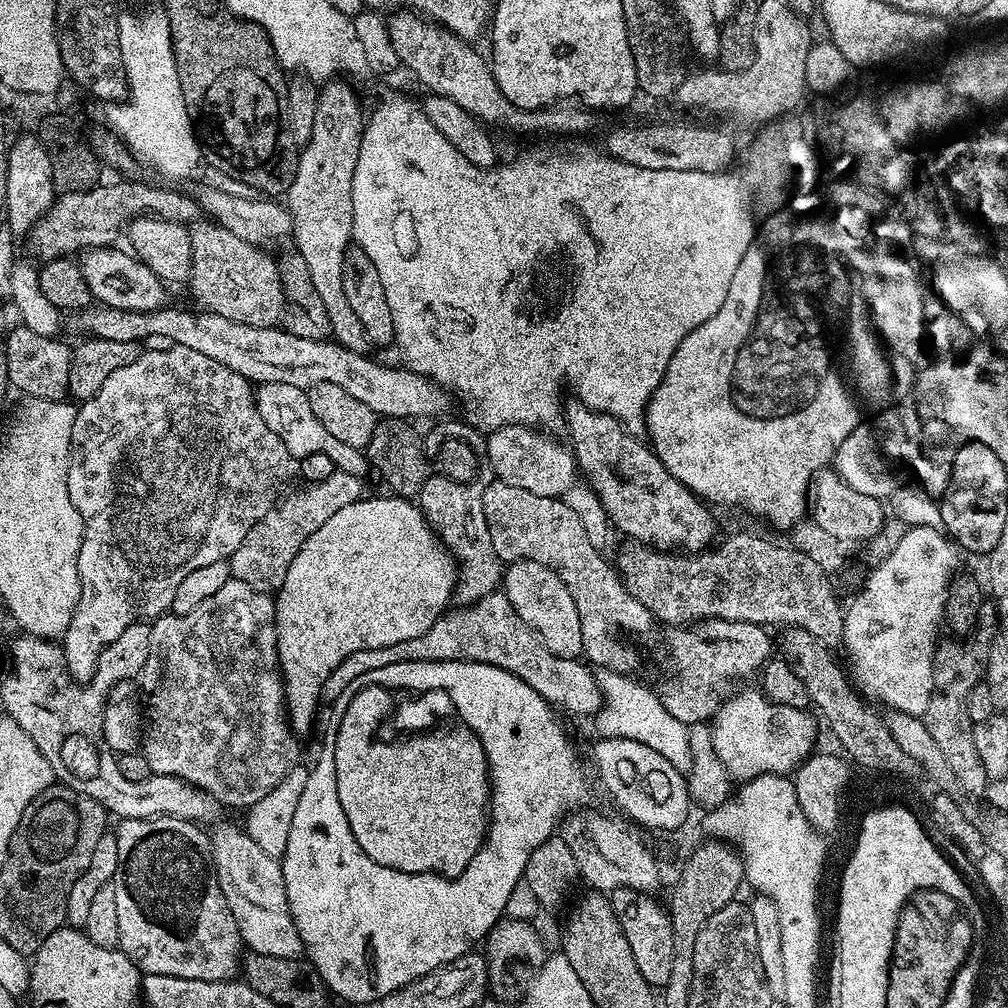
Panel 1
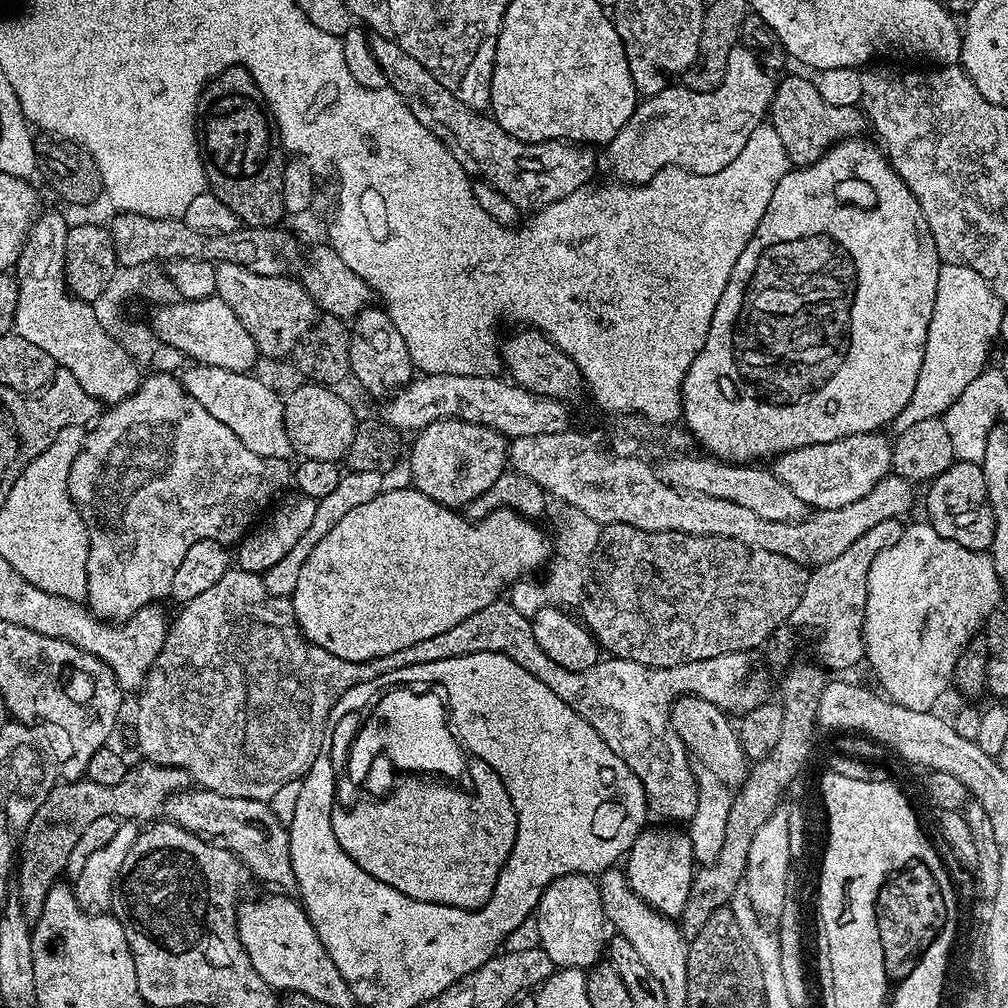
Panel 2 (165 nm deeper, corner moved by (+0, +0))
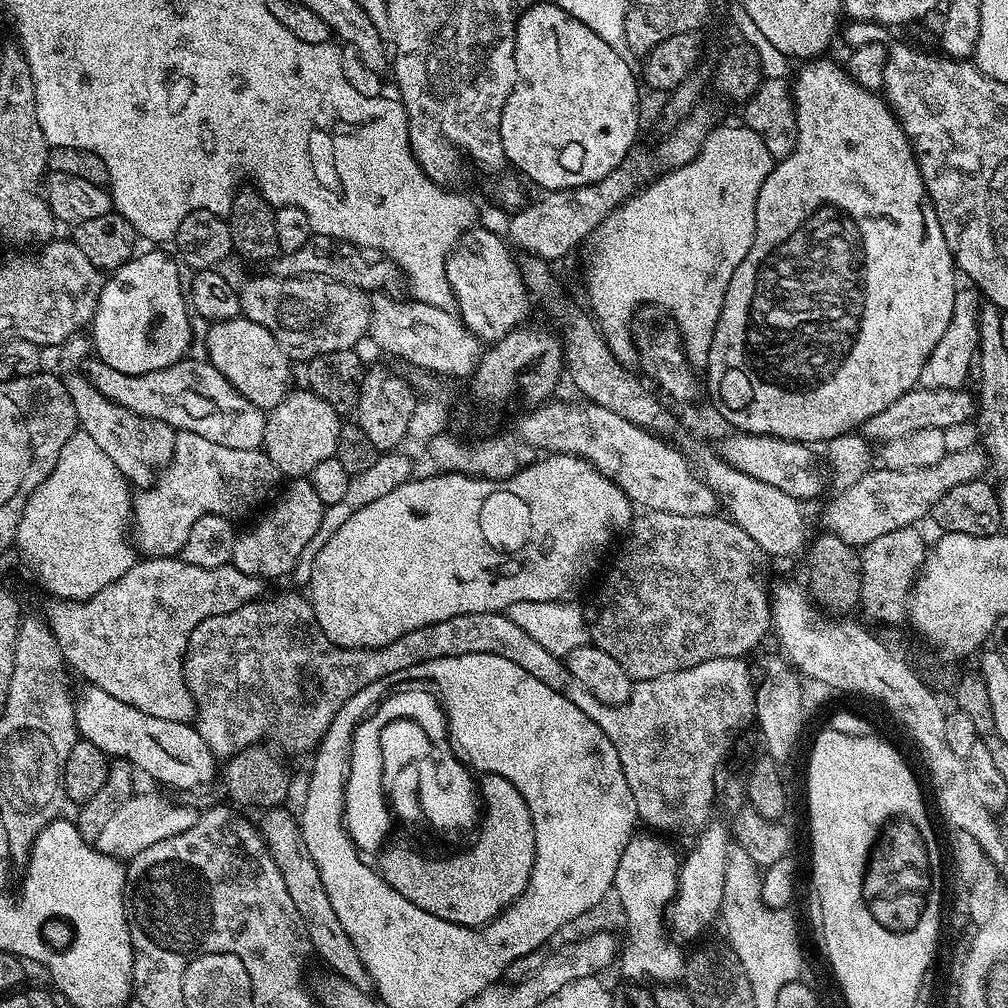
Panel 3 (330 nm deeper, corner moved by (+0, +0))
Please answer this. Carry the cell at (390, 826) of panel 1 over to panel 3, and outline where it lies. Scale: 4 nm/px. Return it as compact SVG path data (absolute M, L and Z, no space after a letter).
M485 775L479 781L478 792L482 797L484 825L472 848L445 860L423 856L423 851L405 846L385 847L378 856L380 877L398 890L402 898L434 914L434 918L467 928L483 928L523 894L530 882L536 853L530 806L526 806L526 798L514 790L514 782L506 782L501 776Z

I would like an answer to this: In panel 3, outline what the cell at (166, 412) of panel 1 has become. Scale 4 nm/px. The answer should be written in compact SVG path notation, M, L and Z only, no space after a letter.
M177 431L172 461L165 468L159 469L150 487L137 491L140 493L137 496L135 493L132 500L131 539L141 557L179 557L182 546L186 546L186 538L190 538L190 526L194 526L198 518L203 516L237 518L236 516L244 516L247 512L255 513L277 491L276 483L281 483L281 480L280 471L274 466L274 462L270 462L270 458L263 450L230 450L230 446L218 446L202 438L202 434Z

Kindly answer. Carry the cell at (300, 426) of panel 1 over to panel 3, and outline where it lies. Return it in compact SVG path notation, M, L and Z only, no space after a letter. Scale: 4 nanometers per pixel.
M92 358L87 361L86 378L107 400L147 420L161 420L179 431L202 434L202 438L218 446L230 446L230 450L259 449L264 442L265 413L238 394L236 387L207 359L192 359L135 376L110 370L100 359Z

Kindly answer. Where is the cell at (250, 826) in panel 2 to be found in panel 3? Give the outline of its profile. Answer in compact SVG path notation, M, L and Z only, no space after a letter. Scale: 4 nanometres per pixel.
M284 806L269 808L261 816L264 817L258 820L258 827L264 838L264 845L274 858L286 882L286 890L290 890L290 899L293 900L294 907L297 908L298 914L302 914L302 922L306 922L313 953L317 957L320 955L332 967L329 969L335 975L346 978L346 982L358 986L358 990L371 993L374 985L370 974L362 958L358 958L358 950L354 950L354 942L350 942L350 934L342 930L342 922L338 922L338 914L334 914L334 906L326 894L326 886L322 886L322 874L318 874L318 866L314 866L314 858L310 858L310 850L306 850L299 819Z

